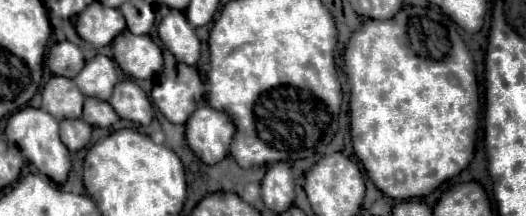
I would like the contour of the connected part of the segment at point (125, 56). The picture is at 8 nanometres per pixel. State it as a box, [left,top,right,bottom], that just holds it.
[112,29,162,79]

